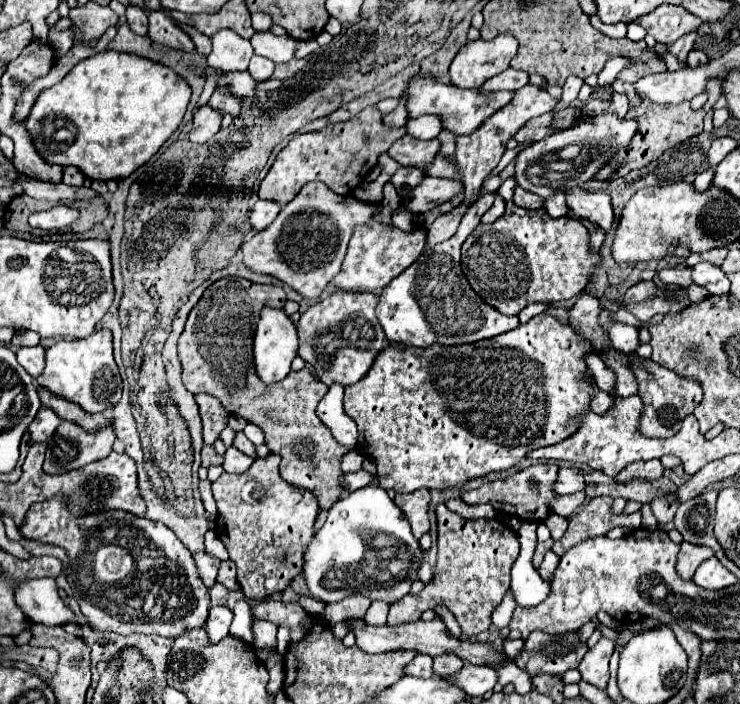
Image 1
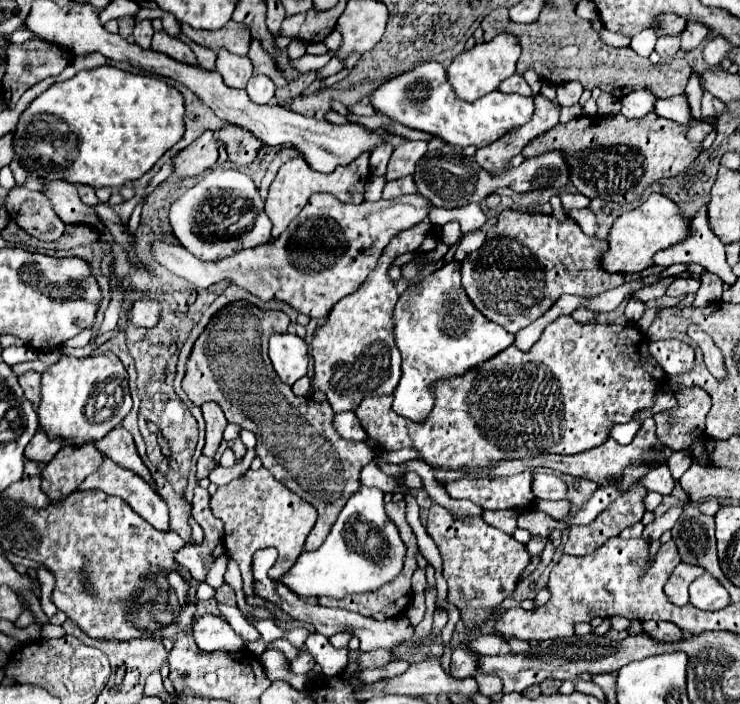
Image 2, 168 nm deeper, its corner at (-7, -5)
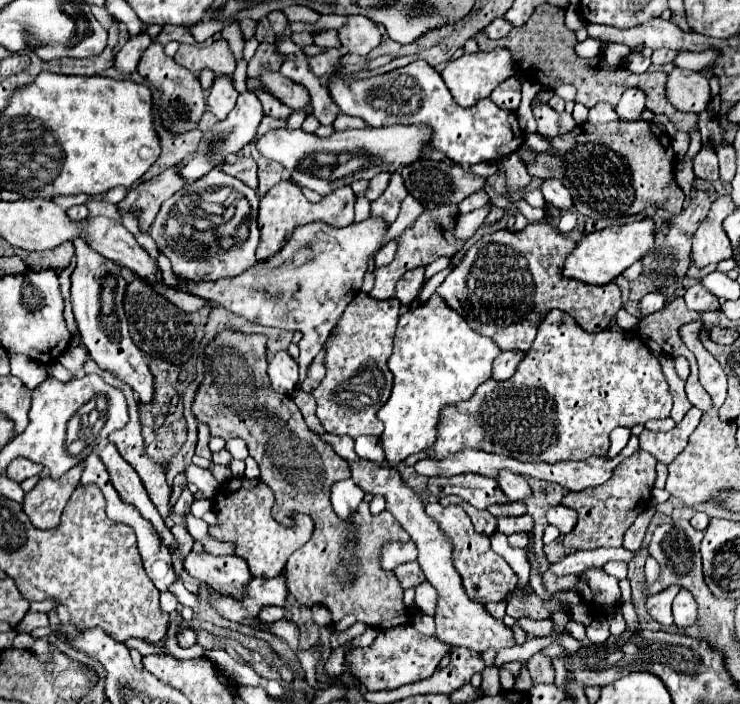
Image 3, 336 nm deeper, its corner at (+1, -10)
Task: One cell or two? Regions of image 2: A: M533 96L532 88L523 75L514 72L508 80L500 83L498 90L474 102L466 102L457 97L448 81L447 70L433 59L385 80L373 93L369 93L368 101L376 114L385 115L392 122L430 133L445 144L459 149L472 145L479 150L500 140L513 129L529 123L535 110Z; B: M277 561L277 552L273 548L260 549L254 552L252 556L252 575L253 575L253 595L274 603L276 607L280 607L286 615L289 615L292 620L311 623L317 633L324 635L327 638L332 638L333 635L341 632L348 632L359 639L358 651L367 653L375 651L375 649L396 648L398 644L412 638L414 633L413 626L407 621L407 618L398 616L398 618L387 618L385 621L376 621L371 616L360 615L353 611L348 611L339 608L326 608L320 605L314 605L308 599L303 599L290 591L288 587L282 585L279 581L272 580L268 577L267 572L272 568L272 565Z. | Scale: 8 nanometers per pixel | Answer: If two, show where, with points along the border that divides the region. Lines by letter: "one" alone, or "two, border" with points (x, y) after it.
A: two, border (498, 90), (515, 93), (532, 97)
B: one

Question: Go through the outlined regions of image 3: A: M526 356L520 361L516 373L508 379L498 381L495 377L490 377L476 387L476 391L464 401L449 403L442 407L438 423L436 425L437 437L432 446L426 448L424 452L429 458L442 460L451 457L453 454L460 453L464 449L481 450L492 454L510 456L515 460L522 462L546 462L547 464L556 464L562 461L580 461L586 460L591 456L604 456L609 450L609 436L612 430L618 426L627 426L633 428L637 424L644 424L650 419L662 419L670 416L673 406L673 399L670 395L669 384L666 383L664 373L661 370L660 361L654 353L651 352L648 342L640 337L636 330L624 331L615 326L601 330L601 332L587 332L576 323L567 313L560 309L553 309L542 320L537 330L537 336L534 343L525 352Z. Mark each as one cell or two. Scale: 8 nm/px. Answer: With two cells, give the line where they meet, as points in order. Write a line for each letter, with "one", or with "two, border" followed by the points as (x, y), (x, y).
A: one

